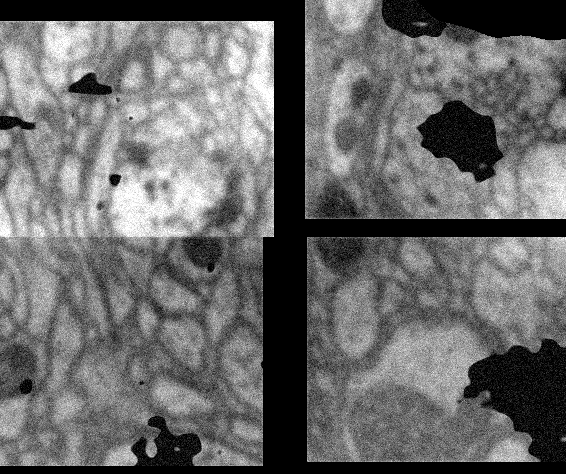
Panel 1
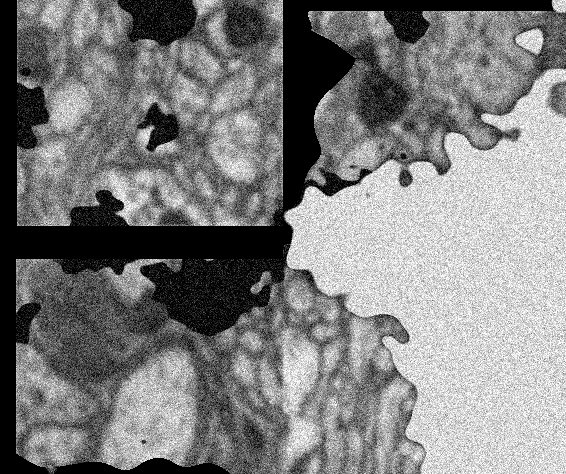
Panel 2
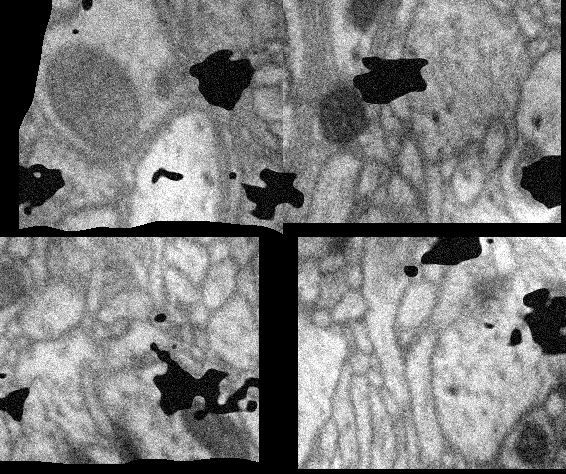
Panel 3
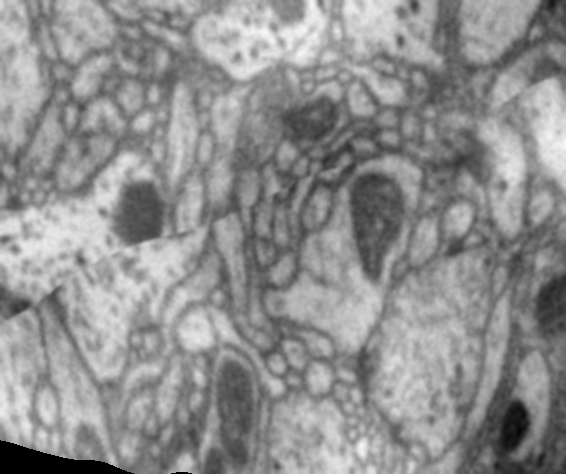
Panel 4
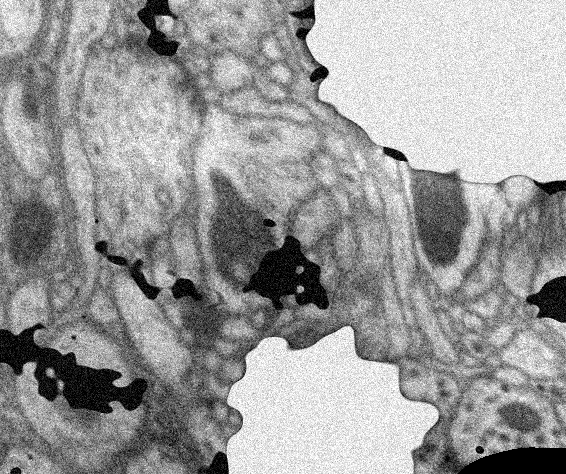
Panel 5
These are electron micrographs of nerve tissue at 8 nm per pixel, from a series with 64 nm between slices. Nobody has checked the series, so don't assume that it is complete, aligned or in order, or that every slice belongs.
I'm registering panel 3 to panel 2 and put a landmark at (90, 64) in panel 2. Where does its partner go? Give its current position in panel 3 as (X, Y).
(69, 275)

